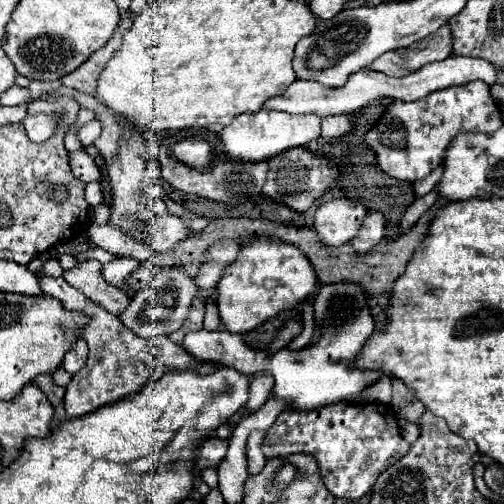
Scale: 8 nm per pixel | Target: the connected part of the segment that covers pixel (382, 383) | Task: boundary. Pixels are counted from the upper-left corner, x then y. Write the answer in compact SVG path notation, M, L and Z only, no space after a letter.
M379 376L375 380L375 384L371 384L369 388L365 388L359 398L363 398L365 402L383 402L383 404L391 404L391 380L387 376Z

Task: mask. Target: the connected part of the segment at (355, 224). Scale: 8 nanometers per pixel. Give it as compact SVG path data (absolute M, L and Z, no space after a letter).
M335 198L323 202L315 212L315 230L323 244L341 246L347 244L359 230L367 210L361 202L349 198Z

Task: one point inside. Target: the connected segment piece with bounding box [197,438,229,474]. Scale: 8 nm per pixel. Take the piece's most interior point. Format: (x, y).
(212, 452)

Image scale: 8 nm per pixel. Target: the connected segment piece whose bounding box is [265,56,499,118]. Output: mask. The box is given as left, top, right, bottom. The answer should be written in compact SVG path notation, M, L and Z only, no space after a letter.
M451 56L447 60L427 64L427 66L419 68L419 72L413 72L411 76L403 76L403 78L391 78L387 74L373 72L373 70L359 70L359 72L353 72L353 76L347 78L347 84L343 84L339 88L327 88L327 86L323 86L315 80L295 80L285 90L285 94L267 100L265 108L281 110L281 112L287 112L287 114L315 114L319 118L327 118L327 116L357 112L377 98L399 98L399 100L413 102L413 100L425 98L427 94L431 94L435 90L455 86L455 84L467 84L467 82L473 82L473 80L483 80L489 86L493 86L495 80L497 80L497 74L499 74L499 70L489 60L467 58L467 56Z

